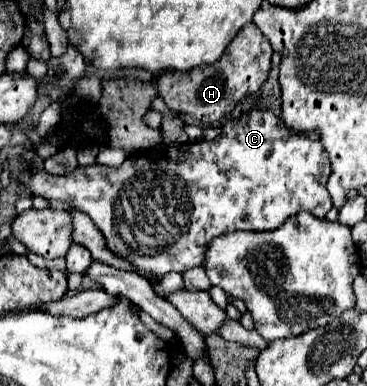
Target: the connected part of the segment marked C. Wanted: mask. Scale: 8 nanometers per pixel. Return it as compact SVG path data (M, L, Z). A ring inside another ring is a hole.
M251 110L239 118L227 120L221 126L221 134L209 142L201 140L181 146L161 144L147 152L129 156L119 168L91 164L85 168L79 166L67 176L51 176L43 170L21 172L17 180L31 196L67 202L69 208L85 212L103 232L113 254L129 260L143 272L165 276L169 272L183 272L201 266L207 242L229 230L275 230L287 218L297 216L303 210L309 210L317 218L325 218L333 208L331 196L325 188L329 174L331 164L317 132L297 132L287 128L271 110ZM129 214L133 224L127 222Z

